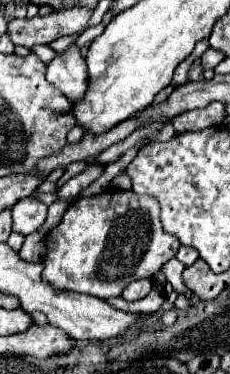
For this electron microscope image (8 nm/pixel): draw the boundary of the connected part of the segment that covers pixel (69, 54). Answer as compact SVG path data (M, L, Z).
M100 23L86 29L65 52L55 54L55 58L45 68L47 80L69 100L79 100L85 94L85 60L81 56L81 47L101 35L105 27Z

